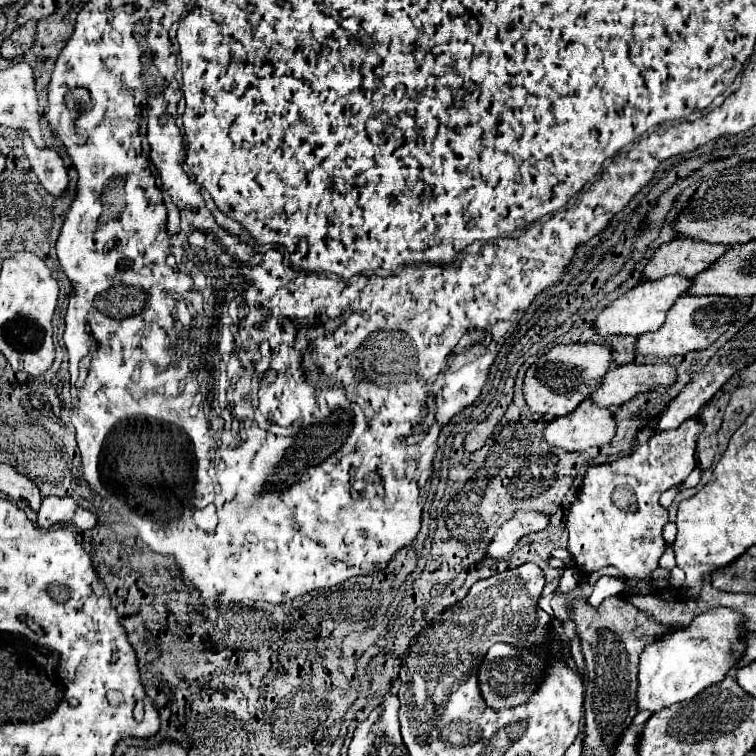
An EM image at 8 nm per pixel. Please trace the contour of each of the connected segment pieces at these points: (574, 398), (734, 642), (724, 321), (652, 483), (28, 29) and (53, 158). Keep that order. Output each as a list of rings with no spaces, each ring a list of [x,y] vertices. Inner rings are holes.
[[[566,344],[554,346],[550,352],[538,356],[538,360],[526,370],[524,378],[524,400],[532,412],[558,418],[570,414],[576,404],[588,398],[598,382],[610,368],[610,348],[600,344]]]
[[[712,608],[700,614],[690,626],[664,634],[640,654],[636,708],[638,712],[660,712],[680,700],[690,700],[710,684],[718,684],[736,666],[738,654],[744,650],[740,628],[744,618],[728,608]]]
[[[684,294],[670,306],[670,310],[666,312],[666,322],[662,324],[660,330],[646,332],[636,338],[634,352],[636,352],[636,356],[664,360],[670,356],[686,354],[690,350],[708,348],[720,334],[724,334],[728,330],[730,324],[734,324],[744,314],[746,308],[748,308],[748,304],[732,300],[732,298],[724,298],[724,296],[688,296],[688,294]]]
[[[690,418],[674,430],[658,430],[650,428],[650,438],[644,442],[636,442],[632,454],[622,456],[608,464],[588,466],[584,474],[582,488],[576,500],[570,502],[566,512],[566,530],[570,534],[568,550],[576,558],[576,566],[582,574],[590,574],[590,570],[600,570],[604,566],[616,566],[628,580],[650,580],[652,572],[658,568],[658,560],[664,554],[664,538],[662,528],[668,522],[668,512],[660,506],[660,496],[670,486],[688,478],[688,474],[696,468],[694,452],[698,434],[704,430],[704,422],[698,418]]]
[[[28,20],[24,26],[18,26],[18,28],[8,36],[8,40],[10,40],[12,44],[20,46],[20,48],[22,48],[22,54],[24,54],[24,50],[26,50],[28,46],[32,46],[34,34],[36,34],[36,22],[34,22],[34,20]]]
[[[22,132],[22,140],[24,140],[24,152],[26,152],[26,156],[32,164],[32,170],[38,176],[40,184],[50,194],[60,196],[68,186],[68,174],[66,174],[66,166],[64,166],[62,158],[50,148],[34,146],[30,136],[24,132]]]

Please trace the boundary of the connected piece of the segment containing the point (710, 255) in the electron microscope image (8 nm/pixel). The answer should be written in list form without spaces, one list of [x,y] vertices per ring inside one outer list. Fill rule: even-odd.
[[[674,238],[668,244],[662,244],[654,256],[646,262],[642,270],[644,280],[660,280],[664,276],[686,276],[692,278],[698,272],[706,270],[718,256],[722,256],[730,246],[706,244],[690,238]]]

